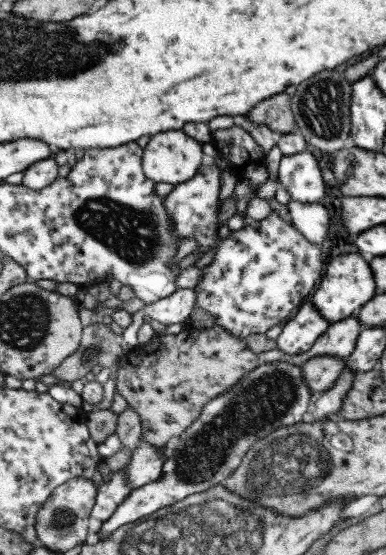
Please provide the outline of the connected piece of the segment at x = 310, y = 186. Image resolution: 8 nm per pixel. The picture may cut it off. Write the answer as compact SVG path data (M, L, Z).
M310 151L283 156L279 165L279 187L288 191L292 201L320 202L327 197L322 162L321 155Z

